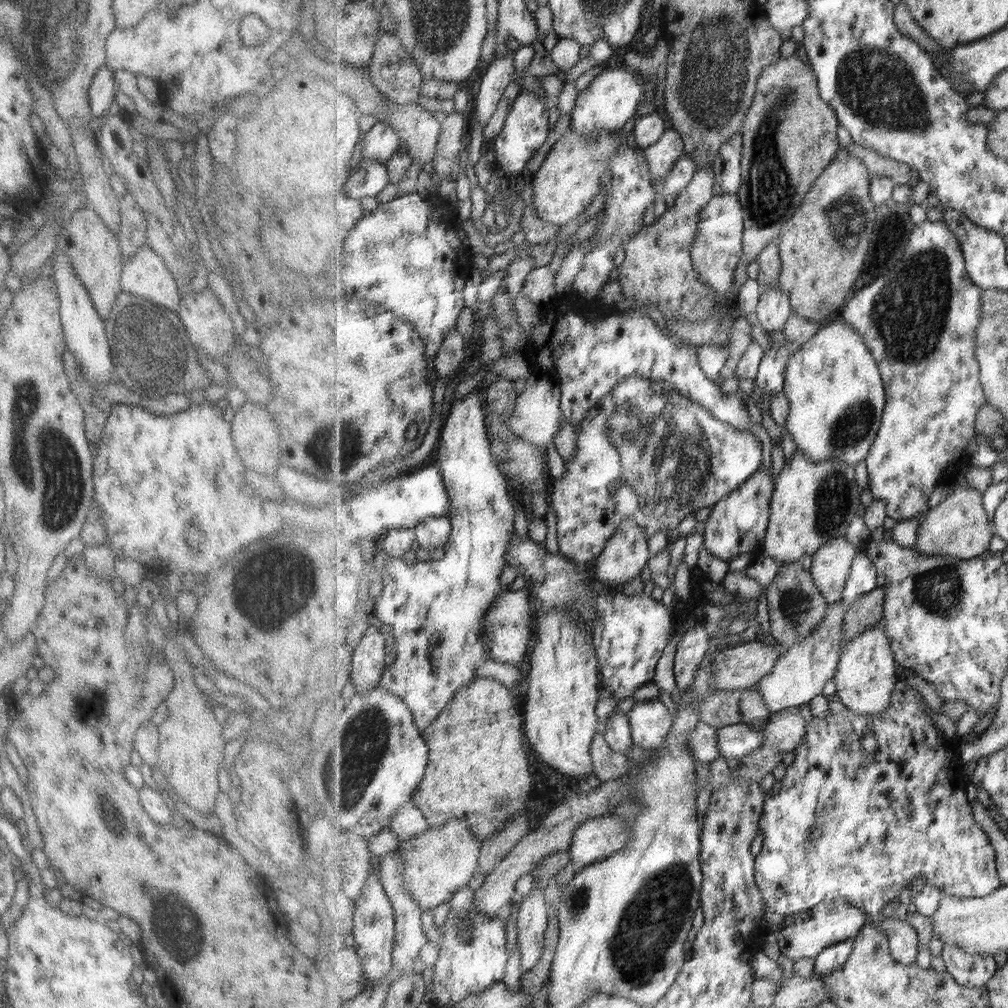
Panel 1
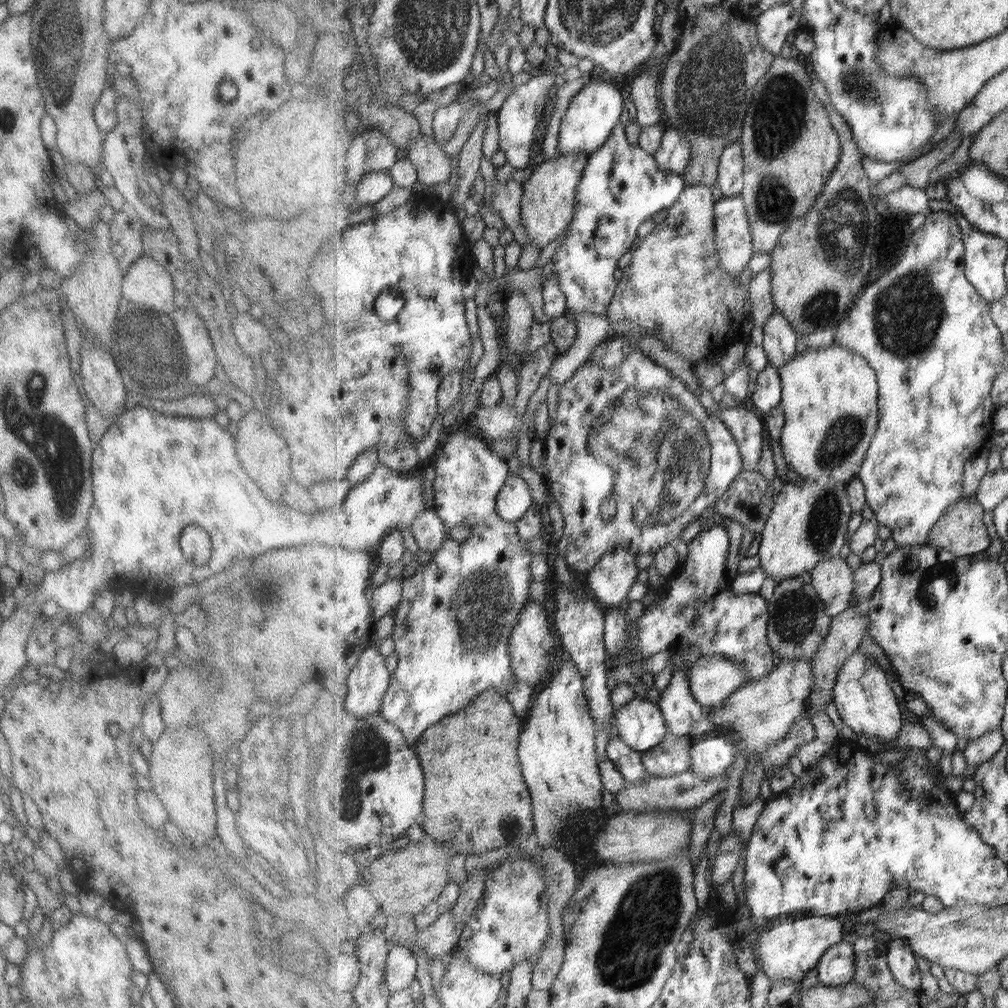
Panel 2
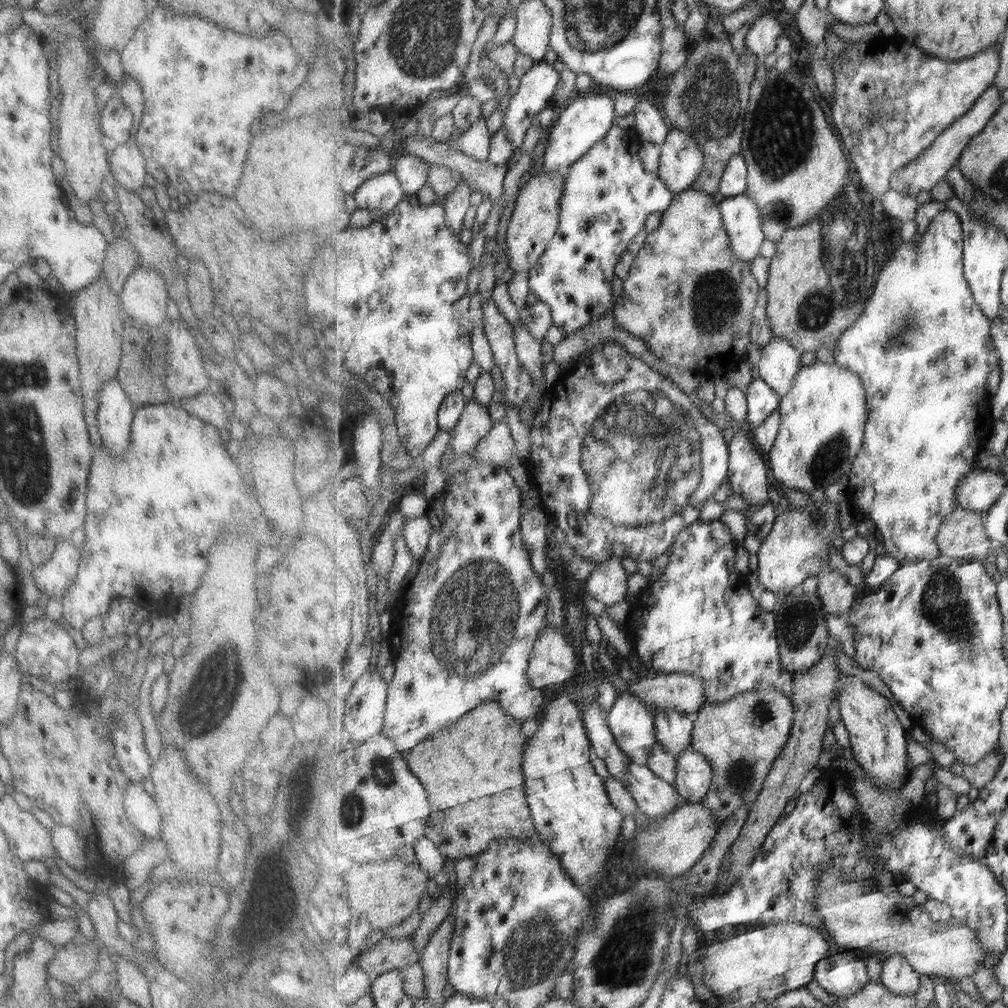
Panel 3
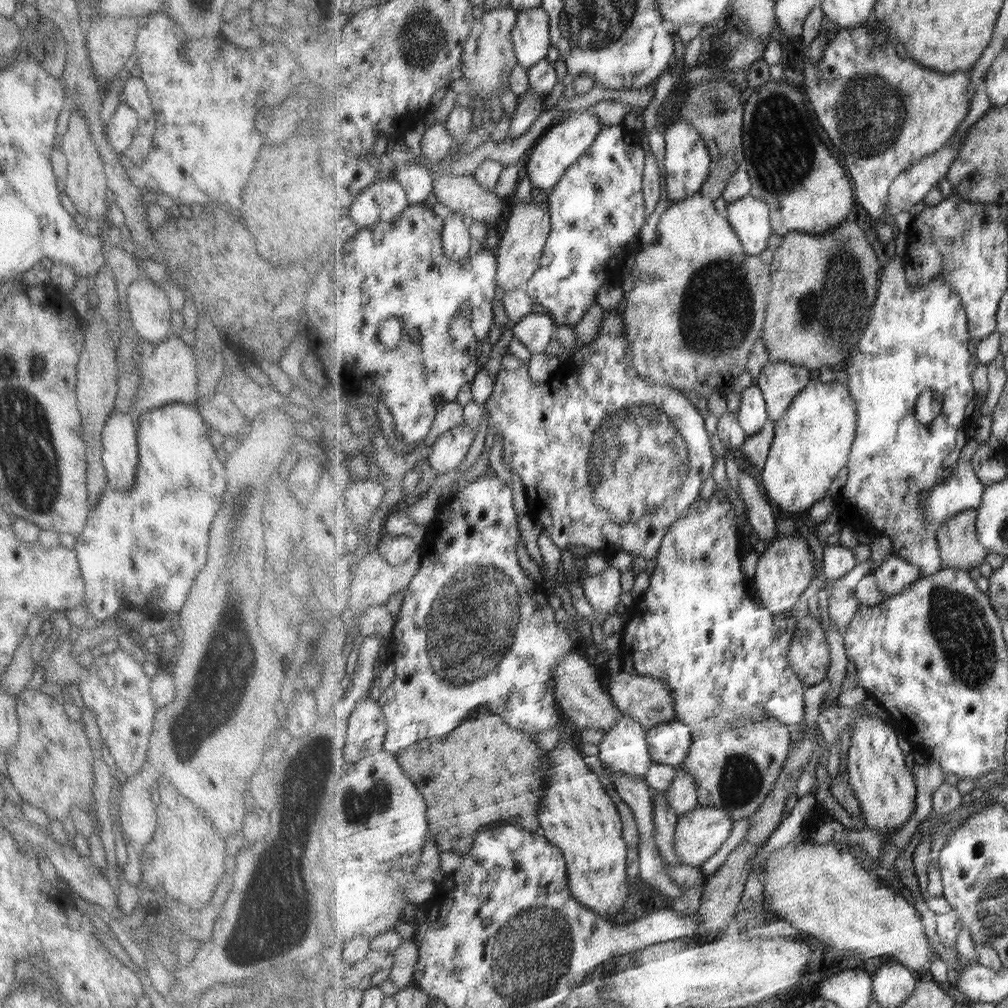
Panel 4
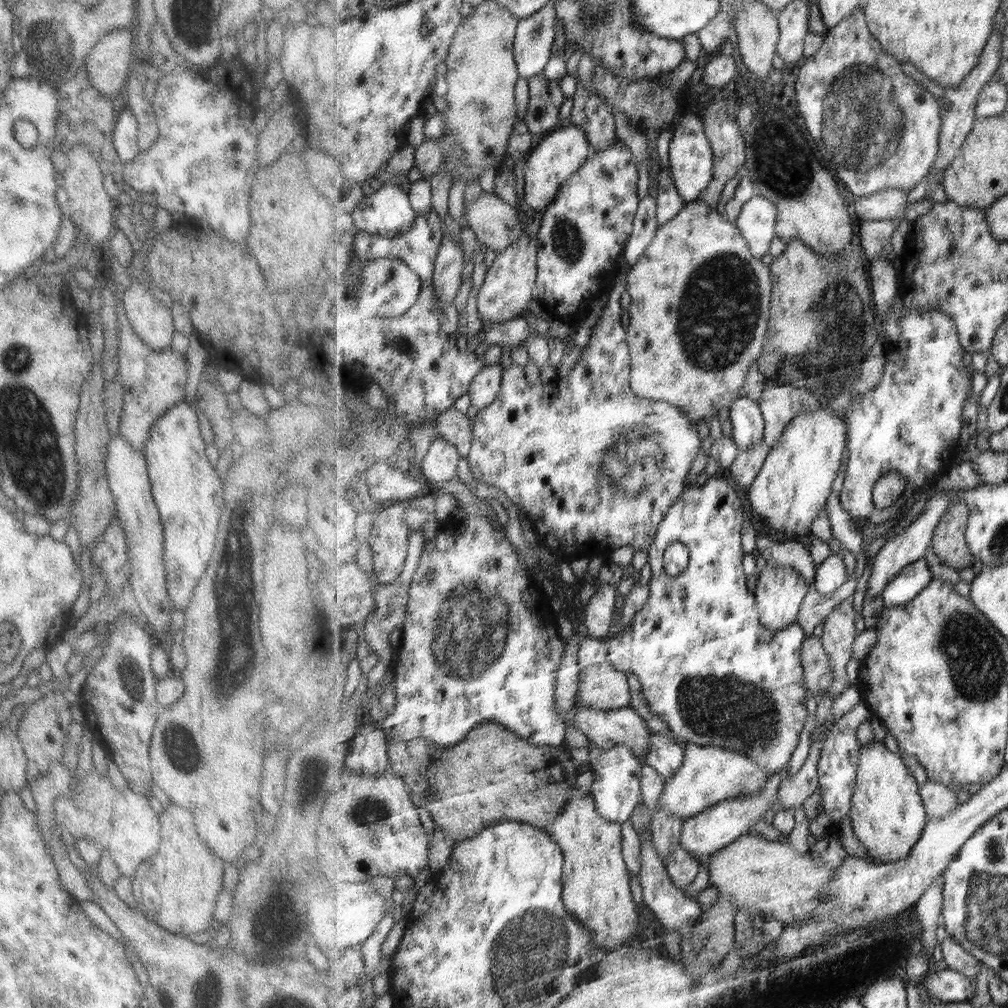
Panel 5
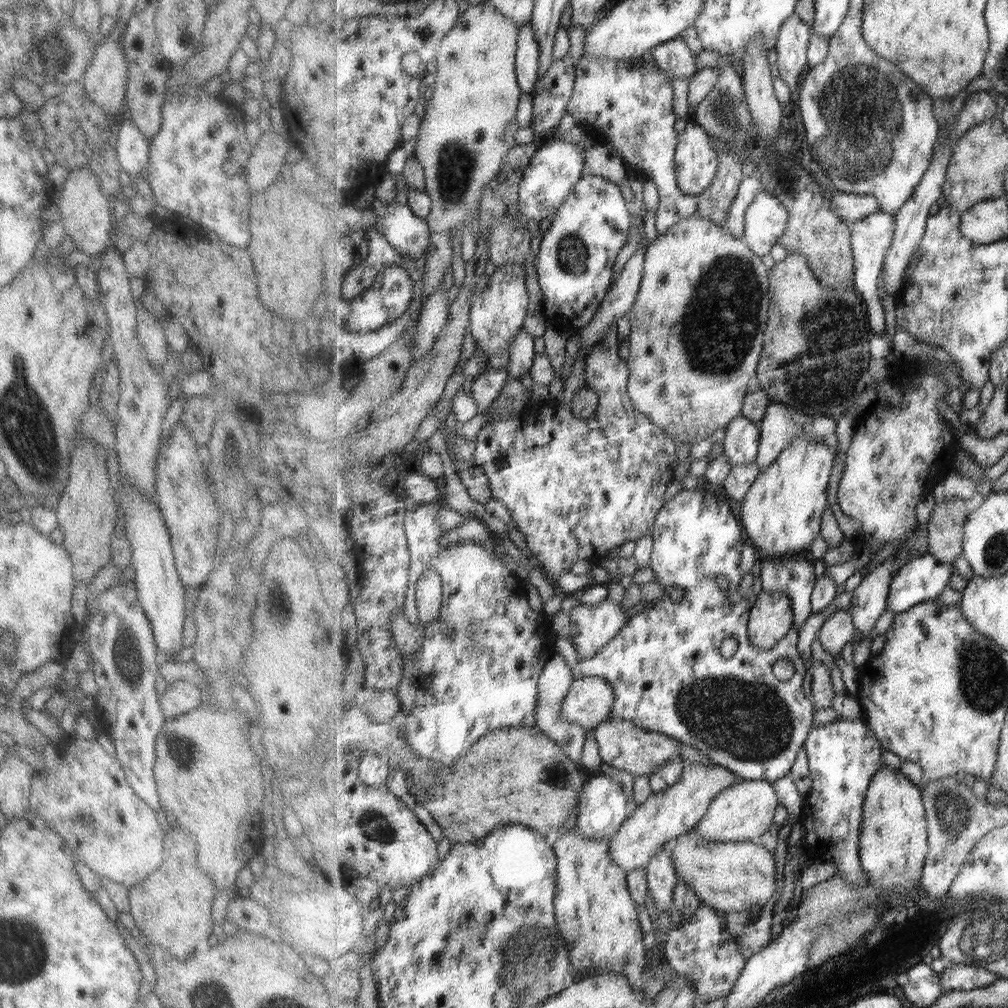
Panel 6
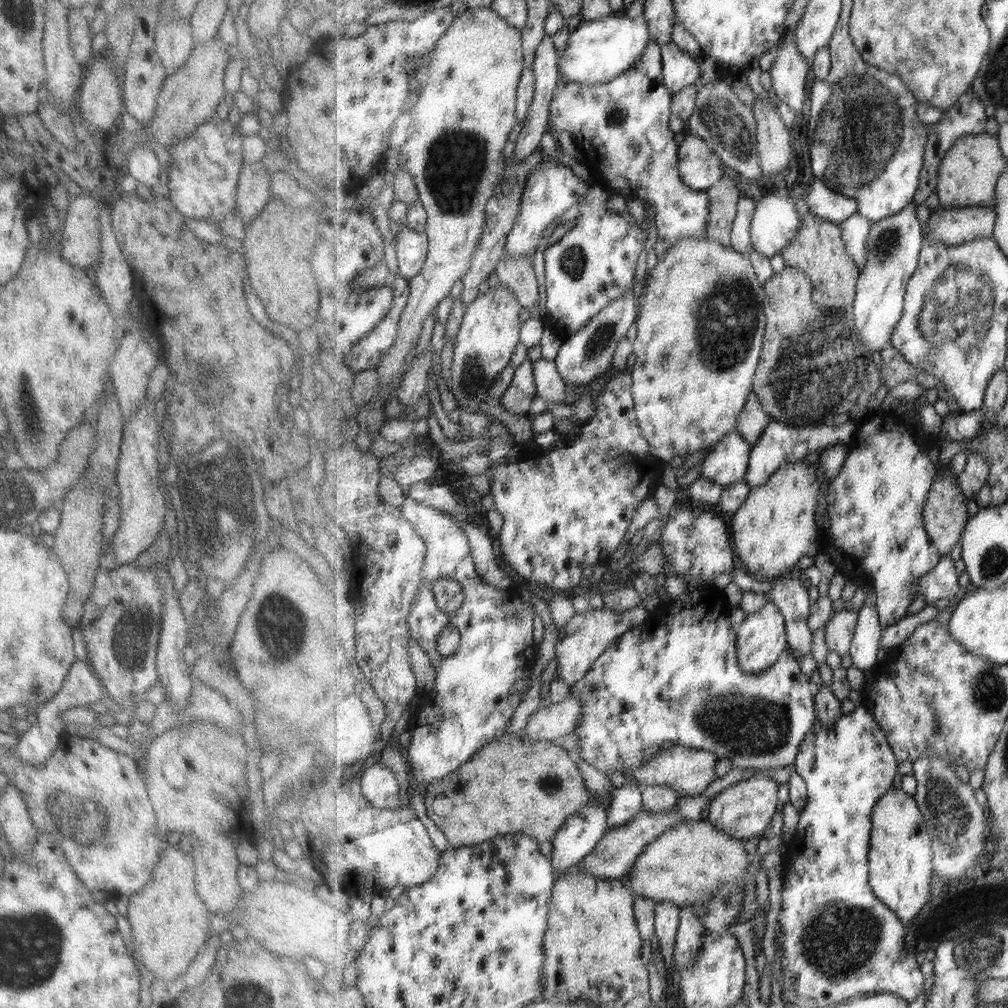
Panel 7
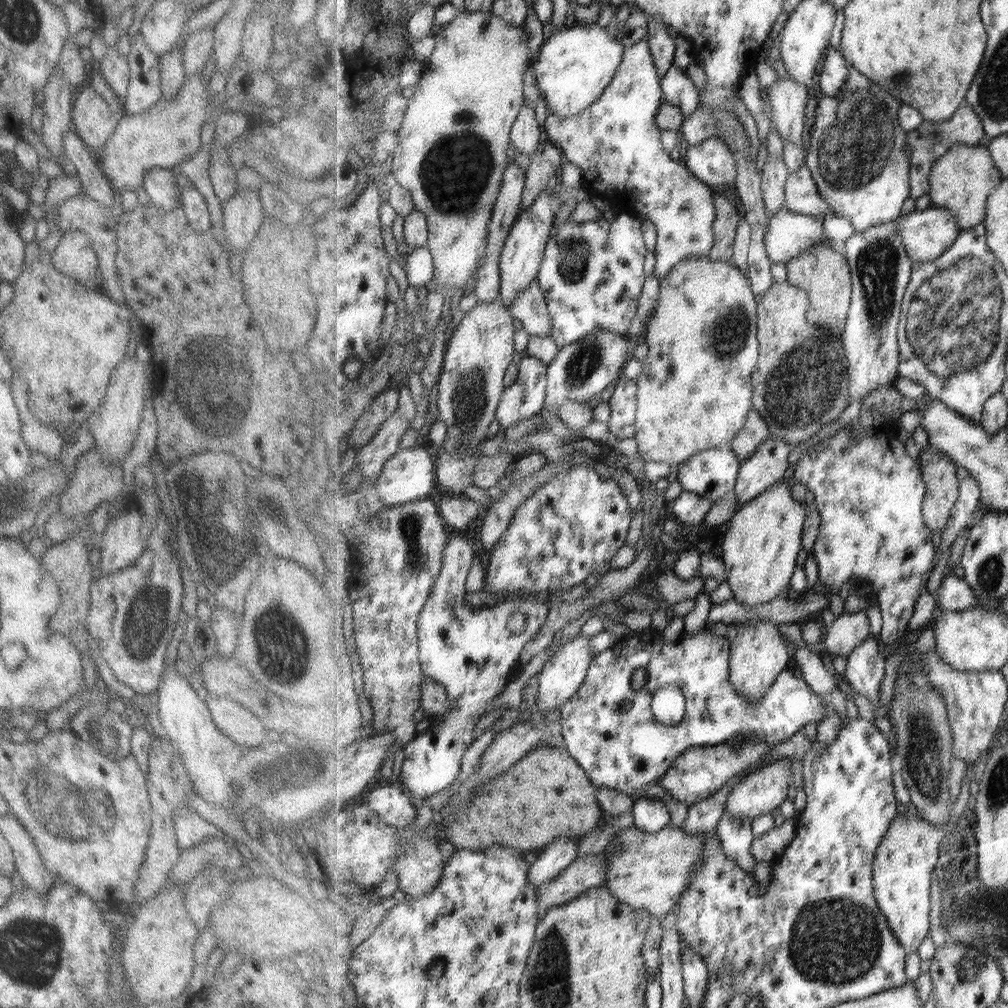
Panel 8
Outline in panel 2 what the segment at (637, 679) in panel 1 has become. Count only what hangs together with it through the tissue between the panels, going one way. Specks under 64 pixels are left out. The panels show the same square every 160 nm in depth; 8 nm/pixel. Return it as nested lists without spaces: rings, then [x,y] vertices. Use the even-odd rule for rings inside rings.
[[[722,525],[700,531],[688,543],[688,557],[674,571],[666,591],[659,591],[656,607],[644,609],[636,622],[637,641],[631,656],[627,638],[627,616],[618,606],[609,609],[605,620],[604,641],[609,652],[609,662],[615,660],[619,646],[627,650],[630,665],[641,667],[641,659],[668,648],[675,654],[686,653],[691,647],[698,648],[701,657],[724,654],[731,660],[742,662],[746,678],[761,680],[777,667],[778,657],[769,642],[770,625],[769,600],[759,593],[737,594],[732,587],[727,561],[731,540]],[[623,644],[623,645],[621,645]],[[689,646],[689,647],[686,647]]]

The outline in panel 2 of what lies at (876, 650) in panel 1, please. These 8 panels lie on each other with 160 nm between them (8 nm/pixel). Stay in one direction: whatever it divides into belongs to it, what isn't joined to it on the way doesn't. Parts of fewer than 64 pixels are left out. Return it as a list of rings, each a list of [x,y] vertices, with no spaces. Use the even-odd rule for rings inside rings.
[[[857,651],[840,670],[834,692],[834,704],[840,718],[859,736],[892,742],[896,740],[903,726],[903,714],[899,698],[887,684],[887,672],[877,662]]]

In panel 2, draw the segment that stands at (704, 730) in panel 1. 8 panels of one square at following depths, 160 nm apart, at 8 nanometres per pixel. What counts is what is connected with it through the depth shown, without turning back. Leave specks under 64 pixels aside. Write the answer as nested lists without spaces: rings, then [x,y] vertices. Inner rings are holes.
[[[668,732],[665,740],[642,753],[642,761],[646,766],[648,773],[652,776],[669,777],[677,774],[684,773],[689,770],[692,765],[691,749],[692,744],[695,742],[695,737],[690,736],[679,736]]]

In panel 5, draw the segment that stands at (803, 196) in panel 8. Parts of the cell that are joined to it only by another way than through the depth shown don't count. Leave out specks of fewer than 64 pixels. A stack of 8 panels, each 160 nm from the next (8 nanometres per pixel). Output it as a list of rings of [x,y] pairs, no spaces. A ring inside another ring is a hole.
[[[895,188],[869,196],[854,197],[855,214],[860,221],[904,218],[903,213],[908,207],[907,194],[909,191]]]

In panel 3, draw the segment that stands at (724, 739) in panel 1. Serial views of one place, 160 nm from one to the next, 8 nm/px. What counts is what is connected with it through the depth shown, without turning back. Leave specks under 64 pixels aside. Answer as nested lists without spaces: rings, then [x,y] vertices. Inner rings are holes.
[[[692,746],[677,757],[677,778],[673,785],[683,796],[682,804],[701,803],[712,785],[711,763]]]

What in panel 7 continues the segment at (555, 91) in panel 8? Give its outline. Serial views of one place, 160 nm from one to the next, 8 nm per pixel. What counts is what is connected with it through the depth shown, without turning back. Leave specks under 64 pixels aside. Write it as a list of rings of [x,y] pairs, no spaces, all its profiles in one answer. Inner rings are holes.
[[[622,10],[613,12],[601,20],[582,21],[577,30],[570,34],[567,48],[560,53],[559,73],[569,84],[611,83],[615,78],[626,75],[639,62],[644,50],[652,40],[644,14],[629,19]]]

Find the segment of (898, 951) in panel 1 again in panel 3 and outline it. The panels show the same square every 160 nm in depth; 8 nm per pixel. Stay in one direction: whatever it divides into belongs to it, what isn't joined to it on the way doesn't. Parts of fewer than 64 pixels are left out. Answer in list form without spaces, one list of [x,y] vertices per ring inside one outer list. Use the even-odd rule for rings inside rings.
[[[890,955],[884,958],[884,970],[881,972],[880,983],[884,984],[893,994],[899,996],[914,995],[921,984],[921,974],[913,969],[911,963],[901,955]]]

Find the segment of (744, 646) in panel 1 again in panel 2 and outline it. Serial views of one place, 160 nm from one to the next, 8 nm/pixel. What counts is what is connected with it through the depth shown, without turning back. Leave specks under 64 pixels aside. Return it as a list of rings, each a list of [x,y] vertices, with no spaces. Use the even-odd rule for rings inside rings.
[[[705,656],[699,658],[688,674],[689,689],[705,708],[720,705],[749,682],[746,668],[724,656]]]

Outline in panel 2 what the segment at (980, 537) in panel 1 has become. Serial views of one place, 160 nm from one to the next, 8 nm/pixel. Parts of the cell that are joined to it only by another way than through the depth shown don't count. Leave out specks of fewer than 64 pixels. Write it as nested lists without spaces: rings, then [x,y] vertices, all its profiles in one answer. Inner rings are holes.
[[[974,496],[964,497],[963,500],[953,505],[932,528],[928,546],[951,552],[957,557],[986,554],[987,548],[991,546],[991,538],[983,522],[983,514],[985,514],[985,509]]]

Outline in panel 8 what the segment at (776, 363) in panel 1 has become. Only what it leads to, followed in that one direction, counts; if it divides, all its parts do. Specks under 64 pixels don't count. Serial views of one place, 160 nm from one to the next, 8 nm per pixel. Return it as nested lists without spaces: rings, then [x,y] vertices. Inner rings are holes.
[[[731,444],[695,454],[678,465],[678,481],[682,491],[693,492],[714,503],[734,491],[742,462]]]

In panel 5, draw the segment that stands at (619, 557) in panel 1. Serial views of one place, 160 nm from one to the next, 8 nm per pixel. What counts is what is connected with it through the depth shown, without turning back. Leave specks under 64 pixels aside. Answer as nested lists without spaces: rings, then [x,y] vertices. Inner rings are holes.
[[[604,583],[599,585],[589,604],[584,606],[583,614],[573,617],[584,633],[603,639],[611,632],[615,612],[619,611],[615,600],[617,595],[617,586]]]

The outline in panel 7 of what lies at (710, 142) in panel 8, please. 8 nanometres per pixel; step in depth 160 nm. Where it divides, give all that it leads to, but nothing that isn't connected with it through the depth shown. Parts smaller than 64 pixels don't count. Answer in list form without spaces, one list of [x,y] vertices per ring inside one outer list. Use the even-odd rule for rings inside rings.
[[[684,136],[677,150],[677,166],[681,180],[695,190],[706,191],[724,177],[721,157],[704,138]]]

